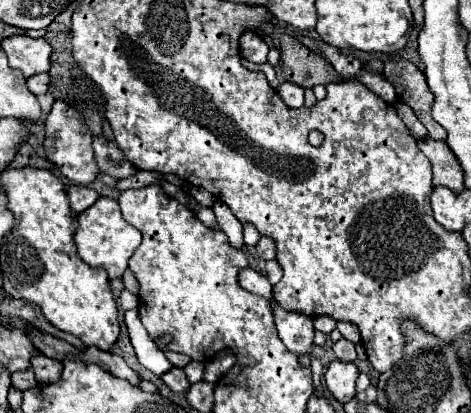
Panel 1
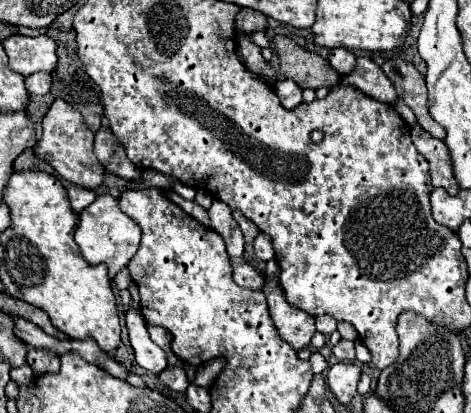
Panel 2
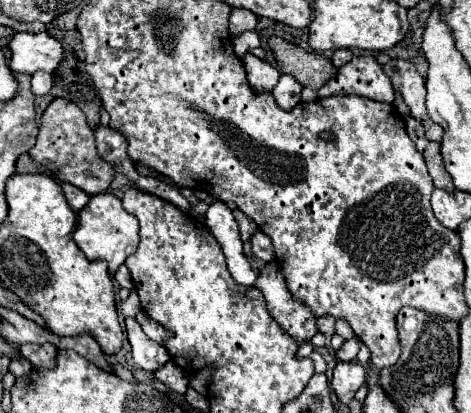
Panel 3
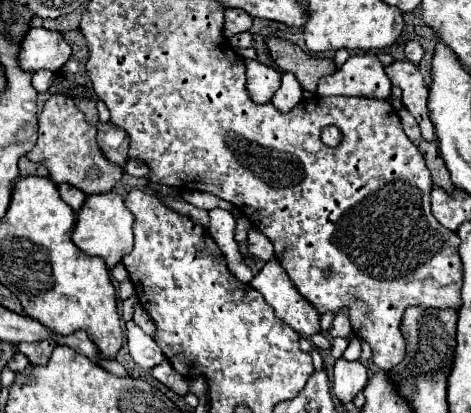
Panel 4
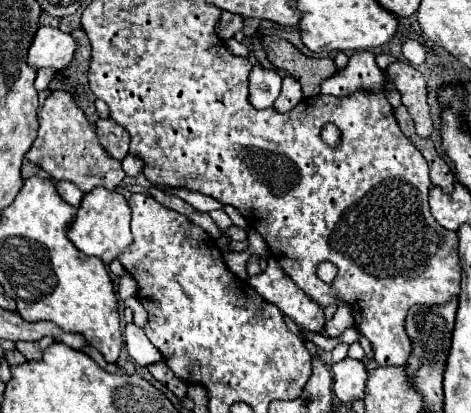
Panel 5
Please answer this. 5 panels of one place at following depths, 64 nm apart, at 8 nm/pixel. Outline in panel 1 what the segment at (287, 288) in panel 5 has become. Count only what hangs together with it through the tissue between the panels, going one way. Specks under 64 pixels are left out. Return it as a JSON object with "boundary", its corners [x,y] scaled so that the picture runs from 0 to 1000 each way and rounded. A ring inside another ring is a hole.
{"boundary":[[[582,722],[573,726],[582,785],[590,794],[594,823],[616,852],[628,857],[658,857],[662,852],[662,818],[667,818],[667,780],[658,765],[645,765],[637,755],[603,751]]]}

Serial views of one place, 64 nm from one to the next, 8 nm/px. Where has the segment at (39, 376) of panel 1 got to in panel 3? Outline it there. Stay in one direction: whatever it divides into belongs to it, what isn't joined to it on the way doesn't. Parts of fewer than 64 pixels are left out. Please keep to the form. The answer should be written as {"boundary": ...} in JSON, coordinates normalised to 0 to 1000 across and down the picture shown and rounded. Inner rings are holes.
{"boundary":[[[47,833],[42,857],[64,872],[72,891],[110,891],[119,867],[119,838],[115,833]]]}

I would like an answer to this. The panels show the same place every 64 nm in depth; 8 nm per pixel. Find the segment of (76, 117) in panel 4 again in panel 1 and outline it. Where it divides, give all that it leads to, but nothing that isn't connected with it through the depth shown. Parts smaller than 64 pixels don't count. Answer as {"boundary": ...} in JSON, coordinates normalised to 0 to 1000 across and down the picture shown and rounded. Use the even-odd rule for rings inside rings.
{"boundary":[[[119,242],[106,276],[98,281],[98,334],[93,334],[93,368],[106,392],[123,402],[123,412],[153,436],[157,446],[187,450],[208,426],[208,397],[195,373],[195,320],[187,315],[178,281],[170,281],[166,266],[149,262],[144,252]]]}

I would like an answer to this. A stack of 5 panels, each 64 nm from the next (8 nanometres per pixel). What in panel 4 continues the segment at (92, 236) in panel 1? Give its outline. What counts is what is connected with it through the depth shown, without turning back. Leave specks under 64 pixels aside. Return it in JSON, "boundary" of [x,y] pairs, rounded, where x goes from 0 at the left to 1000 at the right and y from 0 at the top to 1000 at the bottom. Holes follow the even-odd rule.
{"boundary":[[[217,465],[217,470],[191,470],[174,504],[166,508],[161,542],[153,557],[153,586],[187,620],[208,620],[225,634],[229,654],[242,649],[246,634],[255,634],[280,600],[285,600],[285,567],[280,567],[285,523],[268,504],[263,479],[246,465]]]}

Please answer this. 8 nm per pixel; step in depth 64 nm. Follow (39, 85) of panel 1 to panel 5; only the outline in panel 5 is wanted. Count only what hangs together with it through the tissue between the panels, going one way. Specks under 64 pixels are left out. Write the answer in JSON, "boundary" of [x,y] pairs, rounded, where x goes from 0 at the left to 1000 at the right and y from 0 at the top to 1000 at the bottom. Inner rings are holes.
{"boundary":[[[85,165],[81,179],[76,179],[76,218],[81,223],[98,218],[102,203],[106,203],[106,194],[110,194],[110,184],[115,184],[115,169],[110,165]]]}

